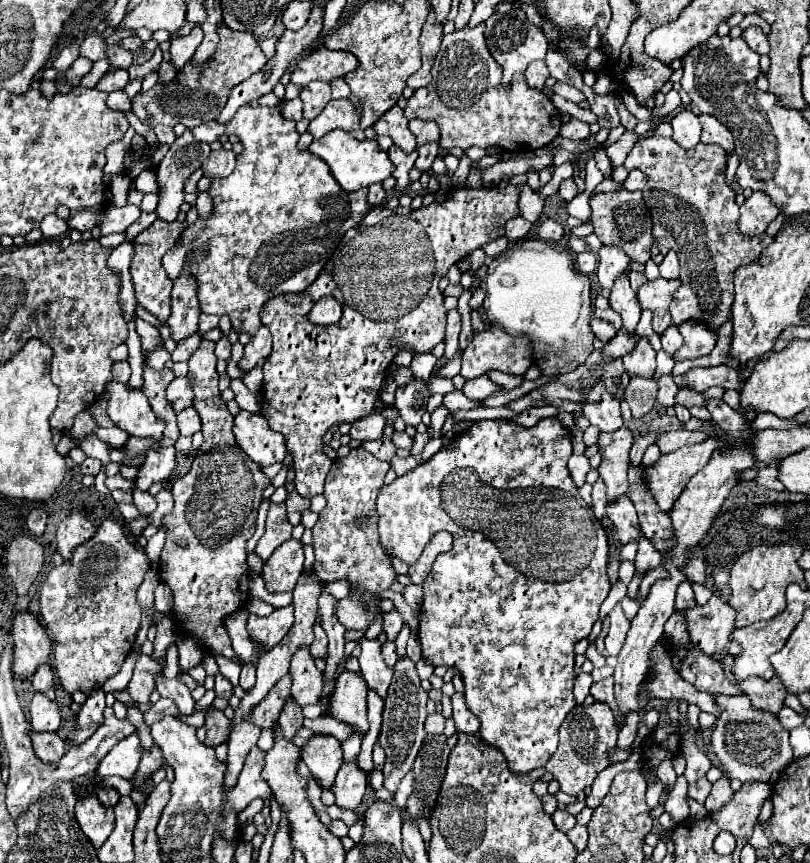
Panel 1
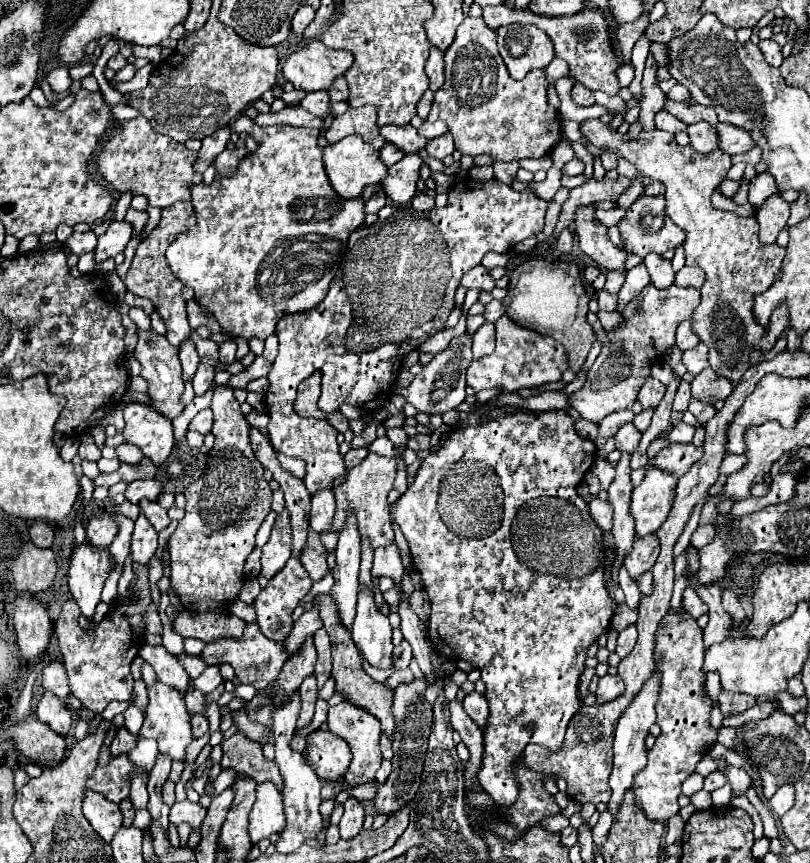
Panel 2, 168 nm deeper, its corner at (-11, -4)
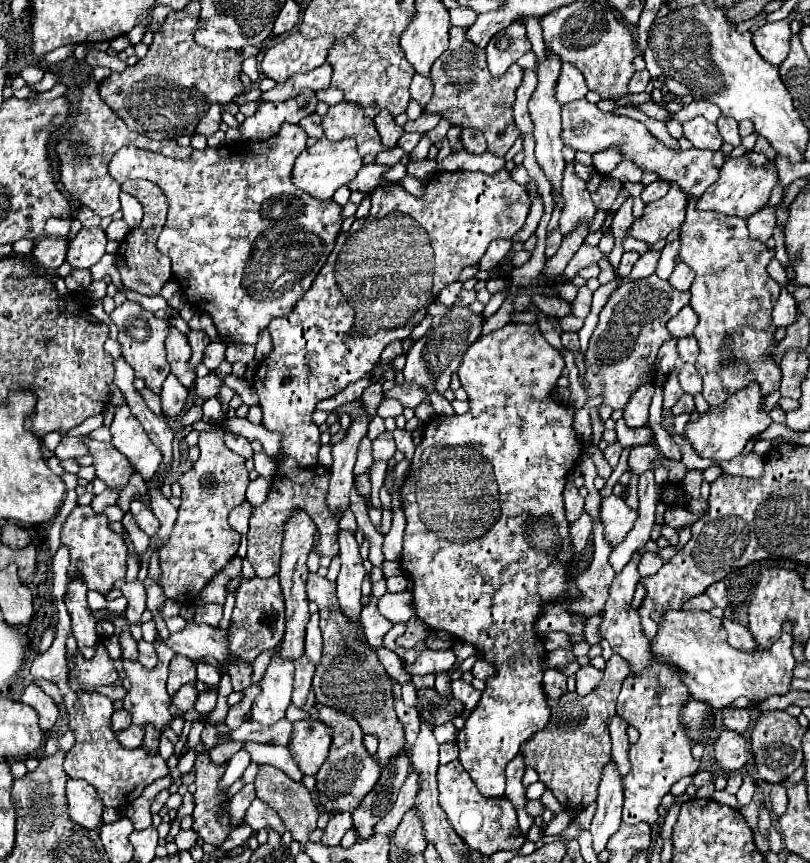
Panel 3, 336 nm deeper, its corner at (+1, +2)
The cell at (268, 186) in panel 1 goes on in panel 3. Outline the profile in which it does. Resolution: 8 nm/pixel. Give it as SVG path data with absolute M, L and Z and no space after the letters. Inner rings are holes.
M285 123L281 131L265 141L233 143L219 149L193 151L189 159L177 161L139 147L119 149L111 163L109 175L123 185L127 179L147 179L167 195L167 221L157 239L157 247L173 261L173 275L181 285L187 301L211 315L223 343L255 345L259 333L271 319L287 315L293 305L315 281L335 247L341 229L341 205L319 201L291 183L291 171L297 155L305 149L307 135L299 125Z

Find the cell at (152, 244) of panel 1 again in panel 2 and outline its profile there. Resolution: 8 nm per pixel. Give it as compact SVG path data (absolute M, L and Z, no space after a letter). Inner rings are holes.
M179 201L167 209L163 209L161 221L159 225L149 233L149 237L145 241L141 241L141 245L137 247L137 253L133 257L131 269L127 271L125 277L125 285L131 293L139 295L139 297L147 297L149 301L153 301L157 313L161 315L163 323L167 325L167 339L171 341L171 345L179 347L183 339L189 337L191 327L187 321L187 311L185 311L185 299L181 297L181 281L171 273L167 261L165 261L165 251L171 245L171 241L175 241L175 237L187 229L191 229L191 225L195 225L195 213L193 213L193 205L189 201Z

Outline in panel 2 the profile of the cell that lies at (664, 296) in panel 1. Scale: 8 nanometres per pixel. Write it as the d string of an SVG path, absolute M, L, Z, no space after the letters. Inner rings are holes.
M649 283L647 289L643 289L641 299L627 305L623 313L629 325L625 329L617 329L609 333L611 341L607 347L601 349L599 357L589 369L585 385L579 391L569 395L571 407L577 409L581 417L585 417L587 421L595 421L595 423L599 423L603 417L615 411L631 409L643 381L649 377L651 363L659 361L665 355L665 351L675 343L677 325L691 317L691 311L697 307L697 303L699 303L697 289L683 289L683 287L671 285L669 289L659 291ZM637 305L641 307L639 315L633 313Z

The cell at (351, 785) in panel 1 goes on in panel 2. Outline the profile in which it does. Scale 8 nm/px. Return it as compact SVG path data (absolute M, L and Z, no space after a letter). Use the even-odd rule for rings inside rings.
M349 797L345 801L345 813L341 817L339 829L341 829L341 837L343 839L351 839L361 831L363 825L363 817L365 817L365 807L361 805L361 801L357 801L355 797Z

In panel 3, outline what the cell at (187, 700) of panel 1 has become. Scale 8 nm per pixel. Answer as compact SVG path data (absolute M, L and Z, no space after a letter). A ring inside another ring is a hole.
M139 641L139 663L147 669L153 669L157 665L157 653L155 653L153 643Z

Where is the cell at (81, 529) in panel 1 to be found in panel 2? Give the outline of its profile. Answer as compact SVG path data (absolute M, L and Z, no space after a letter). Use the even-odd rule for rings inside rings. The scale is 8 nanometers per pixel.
M81 543L73 549L69 563L69 591L75 597L81 613L93 617L105 579L113 569L113 557L109 549L95 549L93 545Z

